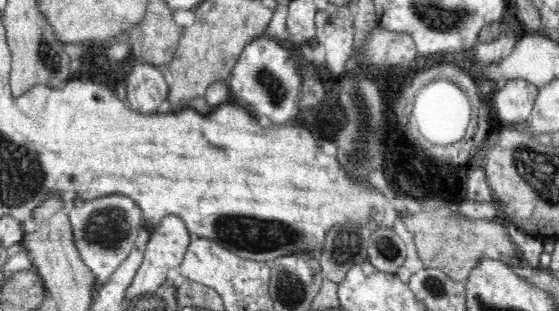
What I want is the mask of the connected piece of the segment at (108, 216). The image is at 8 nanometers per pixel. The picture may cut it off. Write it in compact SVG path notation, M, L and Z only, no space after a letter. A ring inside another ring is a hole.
M122 194L105 195L91 202L78 198L68 209L68 219L78 254L96 278L92 289L96 292L130 255L138 232L145 226L142 221L142 210L134 200Z

